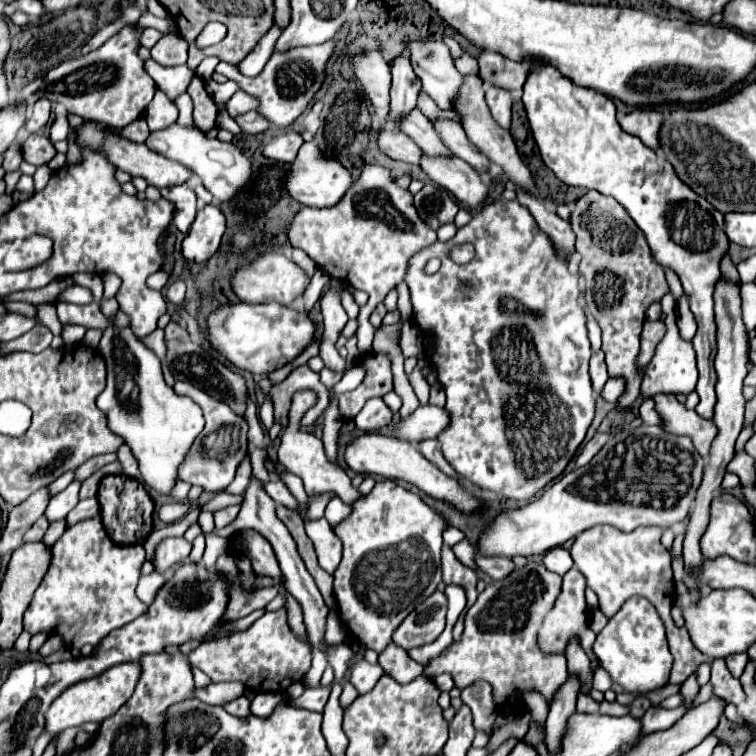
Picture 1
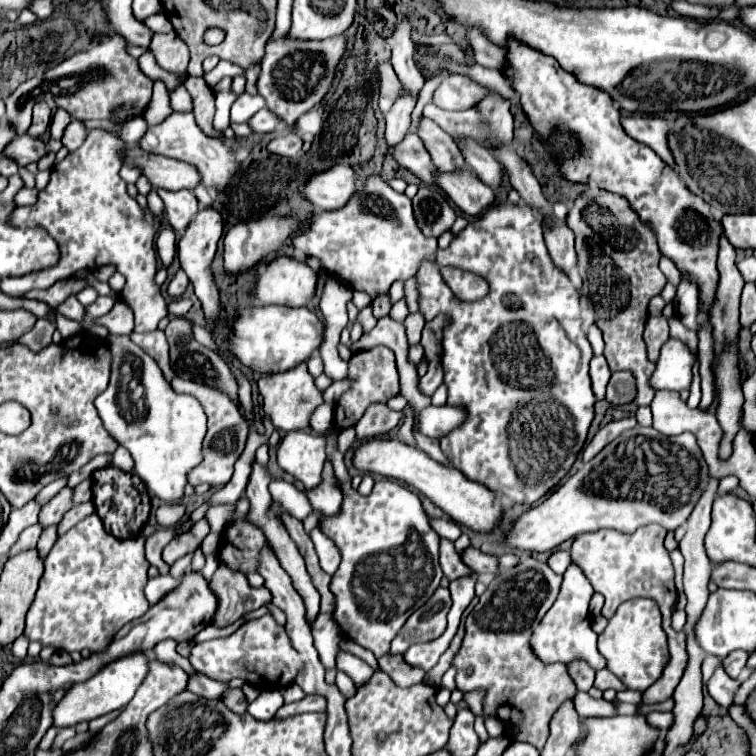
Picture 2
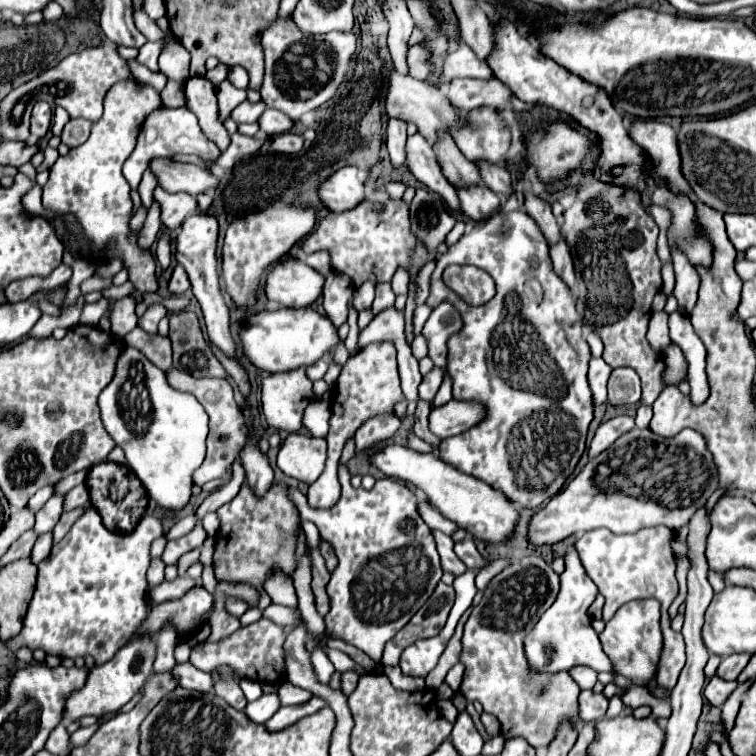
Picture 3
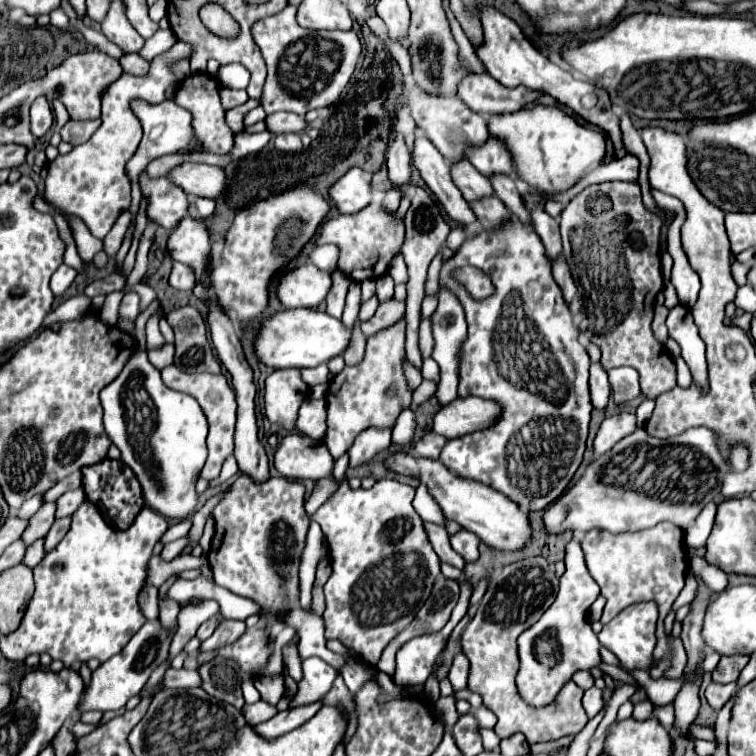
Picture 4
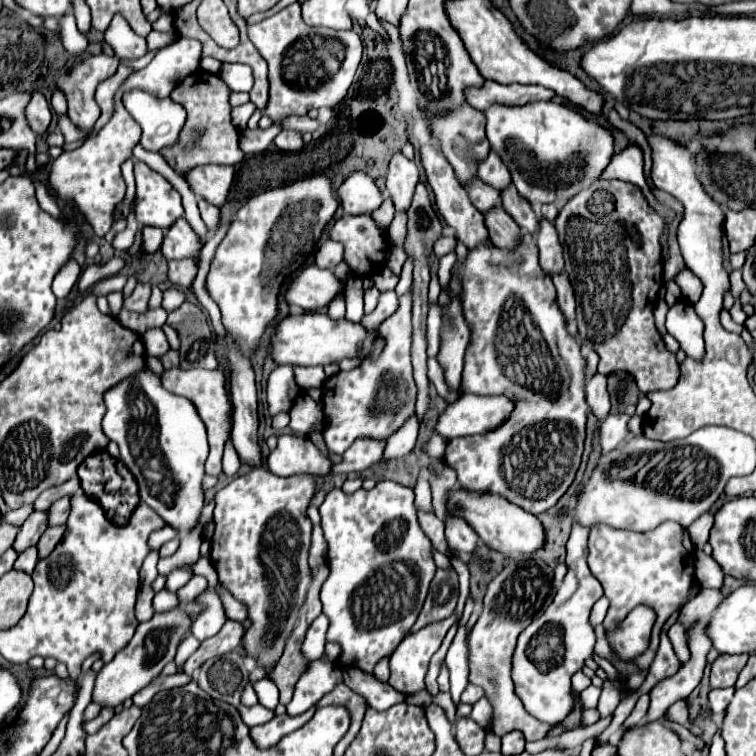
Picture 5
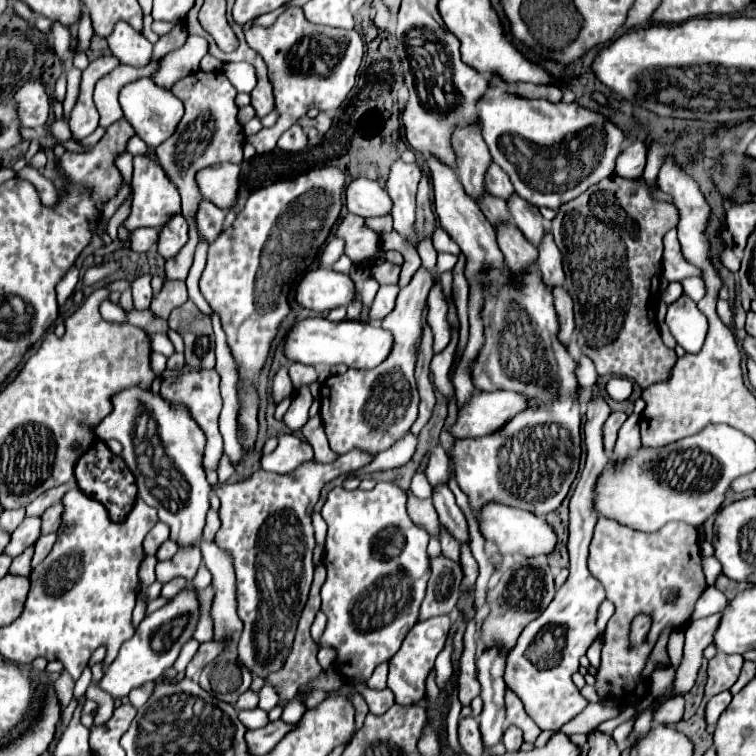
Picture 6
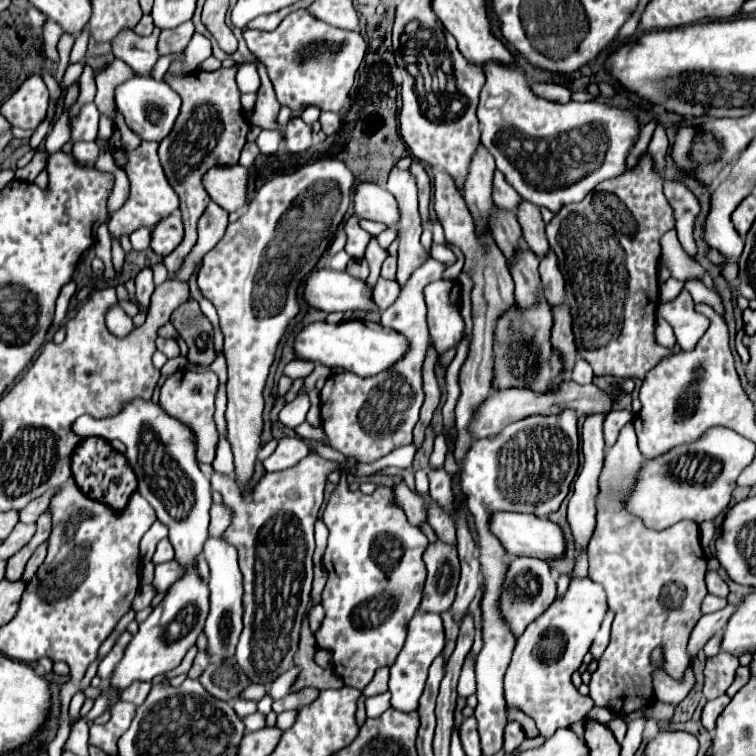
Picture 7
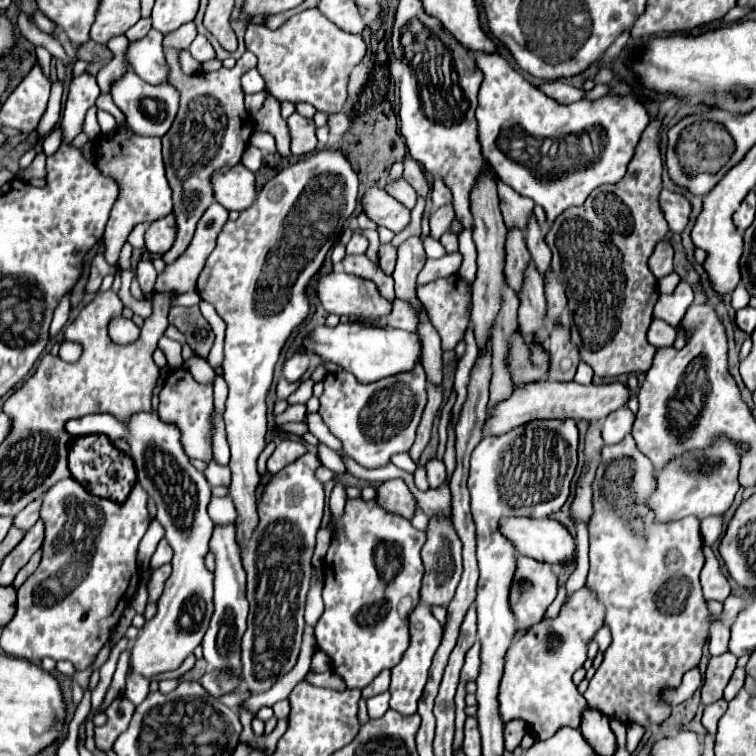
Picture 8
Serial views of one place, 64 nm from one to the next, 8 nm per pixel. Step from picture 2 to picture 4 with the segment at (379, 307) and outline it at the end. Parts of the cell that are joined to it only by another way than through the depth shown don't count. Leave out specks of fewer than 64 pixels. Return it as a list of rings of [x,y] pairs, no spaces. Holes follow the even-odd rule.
[[[384,274],[382,278],[376,280],[376,294],[378,294],[380,302],[384,302],[384,300],[394,296],[394,280],[392,280],[390,274]]]

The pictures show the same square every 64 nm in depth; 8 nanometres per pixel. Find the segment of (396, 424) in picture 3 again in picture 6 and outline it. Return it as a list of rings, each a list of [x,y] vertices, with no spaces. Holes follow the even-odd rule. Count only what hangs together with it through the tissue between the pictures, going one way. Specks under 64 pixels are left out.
[[[352,450],[348,454],[338,456],[334,462],[304,462],[290,474],[274,474],[266,470],[258,470],[244,482],[228,482],[218,484],[214,488],[216,496],[220,498],[220,518],[222,528],[216,534],[216,544],[224,550],[232,552],[234,568],[236,568],[236,588],[238,588],[238,616],[244,622],[244,630],[238,640],[238,660],[262,680],[268,674],[278,672],[294,644],[294,634],[298,628],[298,618],[302,614],[302,606],[306,604],[306,594],[310,592],[312,582],[312,552],[314,552],[314,528],[312,528],[312,512],[316,502],[320,500],[320,490],[332,478],[358,470],[372,460],[370,454]]]

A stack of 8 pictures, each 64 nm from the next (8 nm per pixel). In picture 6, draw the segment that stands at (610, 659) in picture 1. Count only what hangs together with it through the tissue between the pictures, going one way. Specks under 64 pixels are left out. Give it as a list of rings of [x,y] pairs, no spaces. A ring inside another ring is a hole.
[[[644,614],[638,616],[638,618],[632,622],[632,638],[634,638],[636,644],[642,642],[642,638],[644,638],[646,632],[648,632],[648,628],[650,628],[650,618],[644,616]]]

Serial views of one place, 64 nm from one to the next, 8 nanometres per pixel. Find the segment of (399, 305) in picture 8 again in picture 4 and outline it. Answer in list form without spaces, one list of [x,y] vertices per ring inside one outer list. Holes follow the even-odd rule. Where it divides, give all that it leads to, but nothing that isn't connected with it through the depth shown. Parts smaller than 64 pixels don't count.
[[[406,318],[398,320],[392,326],[382,328],[374,336],[370,336],[368,344],[366,344],[366,356],[364,356],[364,360],[358,366],[352,366],[352,368],[346,366],[340,374],[336,374],[330,380],[328,392],[326,392],[327,430],[324,442],[326,442],[326,448],[330,450],[330,454],[334,458],[340,458],[352,446],[354,438],[362,430],[368,430],[370,426],[378,426],[382,430],[394,428],[396,426],[396,418],[400,416],[400,412],[406,410],[406,408],[410,408],[414,390],[408,386],[408,378],[404,374],[404,358],[406,358],[406,350],[404,350],[404,344],[406,344],[406,322],[404,320]]]

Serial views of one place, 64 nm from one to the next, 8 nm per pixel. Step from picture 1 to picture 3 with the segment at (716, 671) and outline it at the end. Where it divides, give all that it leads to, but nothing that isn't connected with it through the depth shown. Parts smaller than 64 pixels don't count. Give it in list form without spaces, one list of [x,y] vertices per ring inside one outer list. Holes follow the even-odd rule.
[[[714,676],[714,678],[708,682],[708,686],[704,688],[704,696],[706,696],[706,700],[708,700],[712,706],[722,708],[722,704],[724,704],[726,698],[734,692],[736,686],[738,686],[738,682],[726,682],[726,680]]]

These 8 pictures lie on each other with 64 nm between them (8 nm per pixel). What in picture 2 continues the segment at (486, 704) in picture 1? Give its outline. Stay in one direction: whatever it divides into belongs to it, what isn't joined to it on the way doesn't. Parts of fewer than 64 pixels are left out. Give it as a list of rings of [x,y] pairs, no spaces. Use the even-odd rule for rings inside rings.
[[[474,692],[474,694],[464,694],[464,700],[468,702],[468,706],[470,706],[470,710],[476,714],[476,716],[482,716],[484,718],[484,712],[482,712],[482,698],[480,698],[482,694],[478,692]]]

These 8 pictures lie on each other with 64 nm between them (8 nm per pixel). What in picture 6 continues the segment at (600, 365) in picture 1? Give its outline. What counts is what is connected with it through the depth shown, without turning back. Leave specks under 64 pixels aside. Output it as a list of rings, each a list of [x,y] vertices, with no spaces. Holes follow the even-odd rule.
[[[592,386],[594,396],[586,406],[586,422],[584,422],[584,442],[586,442],[586,466],[576,484],[576,490],[570,498],[570,576],[566,584],[556,592],[550,606],[530,622],[518,638],[518,644],[508,654],[504,682],[506,686],[522,700],[526,714],[538,724],[540,730],[560,730],[566,722],[576,718],[588,702],[582,698],[578,688],[572,682],[572,674],[578,670],[578,660],[586,654],[588,646],[598,636],[598,610],[606,600],[606,590],[602,584],[592,578],[586,568],[588,546],[592,540],[592,532],[598,516],[594,514],[594,482],[598,482],[598,474],[602,474],[602,466],[606,466],[608,458],[602,446],[602,424],[610,416],[610,408],[602,398],[600,390]]]

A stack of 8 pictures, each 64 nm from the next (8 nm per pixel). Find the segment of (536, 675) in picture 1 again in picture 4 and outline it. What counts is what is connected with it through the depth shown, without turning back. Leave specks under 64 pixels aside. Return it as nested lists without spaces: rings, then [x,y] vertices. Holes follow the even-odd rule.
[[[526,558],[508,564],[502,568],[498,576],[490,578],[488,590],[478,606],[478,612],[462,634],[464,654],[470,660],[468,688],[472,692],[478,692],[484,704],[496,714],[498,722],[494,726],[494,732],[500,738],[508,738],[514,732],[522,732],[530,744],[550,742],[566,734],[578,734],[588,722],[588,716],[582,708],[584,690],[578,688],[572,680],[560,690],[554,706],[538,710],[530,708],[518,696],[514,684],[518,672],[516,638],[550,608],[550,604],[556,598],[556,592],[558,592],[558,580],[554,574],[554,566],[550,566],[544,558]]]

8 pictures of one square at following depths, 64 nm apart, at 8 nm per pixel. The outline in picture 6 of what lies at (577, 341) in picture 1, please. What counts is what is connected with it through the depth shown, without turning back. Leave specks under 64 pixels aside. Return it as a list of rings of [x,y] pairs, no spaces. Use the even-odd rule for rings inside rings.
[[[530,268],[524,276],[524,288],[516,284],[508,284],[498,290],[500,282],[492,274],[488,278],[488,304],[484,306],[484,326],[486,326],[486,344],[482,354],[474,362],[474,382],[484,392],[494,390],[516,390],[524,392],[534,404],[514,416],[504,428],[490,436],[482,438],[464,438],[456,440],[454,446],[454,462],[456,462],[456,480],[464,494],[470,498],[470,506],[476,514],[482,512],[482,506],[490,502],[506,504],[512,508],[528,510],[536,516],[544,516],[554,512],[562,500],[566,498],[570,484],[578,474],[580,462],[580,406],[574,400],[576,396],[576,380],[574,380],[574,364],[568,364],[566,374],[558,370],[558,362],[554,356],[554,334],[558,332],[558,318],[552,304],[552,292],[542,284],[538,268]]]

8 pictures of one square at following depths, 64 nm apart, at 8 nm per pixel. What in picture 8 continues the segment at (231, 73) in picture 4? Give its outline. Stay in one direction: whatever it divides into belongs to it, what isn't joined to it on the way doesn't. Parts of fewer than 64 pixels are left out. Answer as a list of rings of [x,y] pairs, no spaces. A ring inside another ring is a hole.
[[[256,68],[248,70],[242,76],[242,88],[244,88],[246,94],[256,94],[256,92],[262,92],[264,90],[264,78],[258,74]]]

